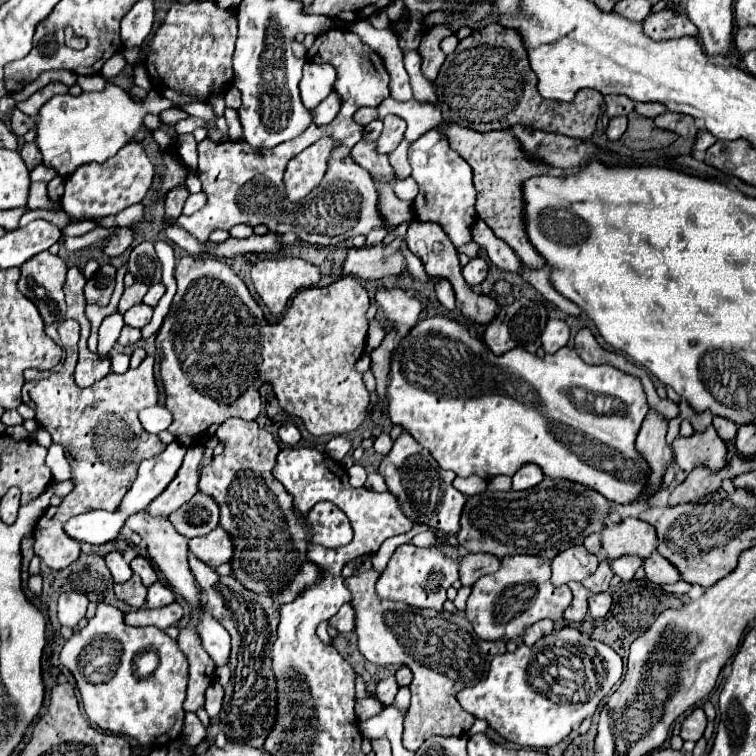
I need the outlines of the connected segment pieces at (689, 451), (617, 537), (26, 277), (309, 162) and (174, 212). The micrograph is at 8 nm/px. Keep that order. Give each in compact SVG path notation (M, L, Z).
M713 427L703 433L693 433L691 437L677 437L671 447L679 483L683 483L697 465L705 465L713 473L727 465L727 447Z
M623 519L617 525L609 525L601 531L605 559L613 561L623 555L637 555L647 559L647 555L657 551L657 533L655 527L641 519Z
M43 251L21 265L19 291L37 305L47 325L61 323L65 319L65 275L65 261L59 255L51 255L49 251Z
M319 139L319 143L313 143L287 163L287 171L283 177L287 199L299 201L323 181L327 159L331 157L331 147L335 147L331 139Z
M181 183L179 187L173 187L167 193L167 197L165 197L165 221L167 223L173 223L179 217L181 209L183 209L183 203L187 201L187 197L189 197L189 191L187 191L185 183Z

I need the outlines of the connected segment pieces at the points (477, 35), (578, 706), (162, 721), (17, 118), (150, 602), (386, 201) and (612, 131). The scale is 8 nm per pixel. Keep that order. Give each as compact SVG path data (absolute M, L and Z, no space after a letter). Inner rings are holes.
M499 23L475 29L467 39L463 39L457 49L447 55L433 85L443 115L461 127L471 127L479 133L511 129L519 123L547 133L589 139L603 105L603 95L595 89L579 91L571 103L543 99L537 91L537 75L529 65L529 55L519 33L515 33L515 29L501 27Z
M565 627L551 635L539 639L533 647L521 643L517 651L497 655L491 661L491 669L485 681L479 681L475 687L461 689L457 699L465 711L485 719L491 729L501 733L505 739L527 747L527 749L545 749L563 741L573 727L583 719L591 717L601 699L615 687L623 675L623 659L605 643L589 639L585 645L571 647L571 629Z
M99 603L95 617L89 619L89 623L77 635L73 633L73 637L61 649L61 663L73 673L77 681L85 713L101 729L107 729L115 735L129 735L137 739L141 745L153 745L163 741L173 743L181 737L183 717L185 717L183 699L187 689L187 657L183 657L183 651L179 651L177 641L171 639L165 631L155 627L131 627L123 623L121 609ZM143 651L157 651L159 655L159 667L145 679L137 677L135 673L135 661Z
M15 109L13 117L11 117L11 129L13 129L15 135L23 137L29 129L35 129L35 121L29 115L23 115L23 111Z
M157 581L147 591L147 603L145 603L145 607L149 607L149 609L165 607L165 605L169 605L173 601L175 601L175 593L169 587L165 587L163 583Z
M377 181L377 189L379 189L379 211L389 225L399 225L413 217L413 205L409 201L401 201L393 193L389 183Z
M615 117L609 121L609 127L607 127L607 137L611 141L617 141L627 129L627 117Z

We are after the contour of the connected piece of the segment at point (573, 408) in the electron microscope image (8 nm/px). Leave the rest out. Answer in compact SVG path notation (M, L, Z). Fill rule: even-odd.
M427 317L409 331L393 353L387 399L389 419L409 431L419 445L431 451L443 469L455 471L457 477L477 473L483 479L491 479L493 475L513 475L523 463L537 463L547 477L583 483L615 503L639 499L649 477L647 463L635 451L639 425L649 411L641 381L611 365L587 365L569 347L543 357L523 349L511 349L497 357L485 343L469 335L469 331L461 329L455 321L447 317ZM573 387L581 387L593 395L617 397L623 401L623 415L599 415L577 407L571 395Z

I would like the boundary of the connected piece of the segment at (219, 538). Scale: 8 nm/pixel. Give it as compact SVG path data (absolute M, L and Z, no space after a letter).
M221 527L213 529L211 533L207 533L203 537L189 539L189 551L197 559L207 563L209 567L217 567L221 563L229 563L229 559L233 557L231 537Z

